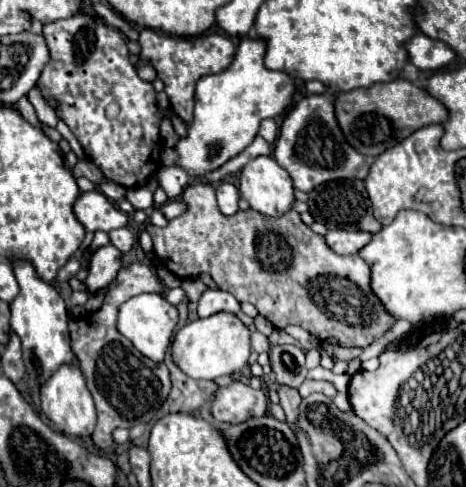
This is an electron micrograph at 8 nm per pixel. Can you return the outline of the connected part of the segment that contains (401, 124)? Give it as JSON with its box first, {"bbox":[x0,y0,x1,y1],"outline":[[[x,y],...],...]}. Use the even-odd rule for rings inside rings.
{"bbox":[334,79,448,157],"outline":[[[404,79],[374,83],[368,89],[340,91],[334,99],[334,111],[346,141],[358,153],[370,155],[370,157],[384,153],[388,147],[394,147],[396,143],[406,139],[412,131],[424,125],[444,123],[444,119],[448,119],[448,111],[444,111],[442,103],[436,103],[436,99],[432,99],[430,95],[424,95],[424,89]]]}

